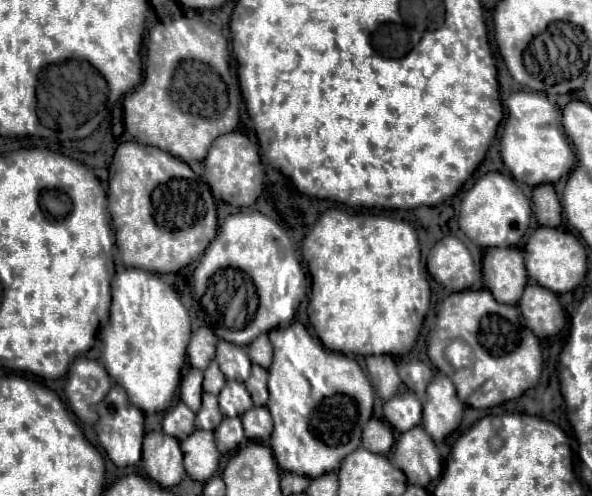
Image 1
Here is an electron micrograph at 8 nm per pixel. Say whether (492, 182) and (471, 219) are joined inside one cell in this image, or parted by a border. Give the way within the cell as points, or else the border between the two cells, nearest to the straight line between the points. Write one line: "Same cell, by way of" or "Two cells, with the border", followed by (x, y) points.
Same cell, by way of (496, 208)

